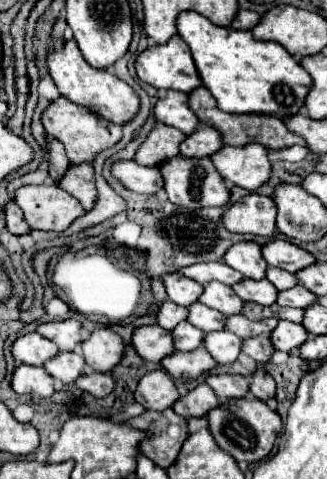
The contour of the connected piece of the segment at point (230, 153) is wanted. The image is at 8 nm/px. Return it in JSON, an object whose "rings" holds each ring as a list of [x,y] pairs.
{"rings":[[[262,144],[222,146],[210,158],[228,184],[256,190],[270,178],[268,150]]]}

